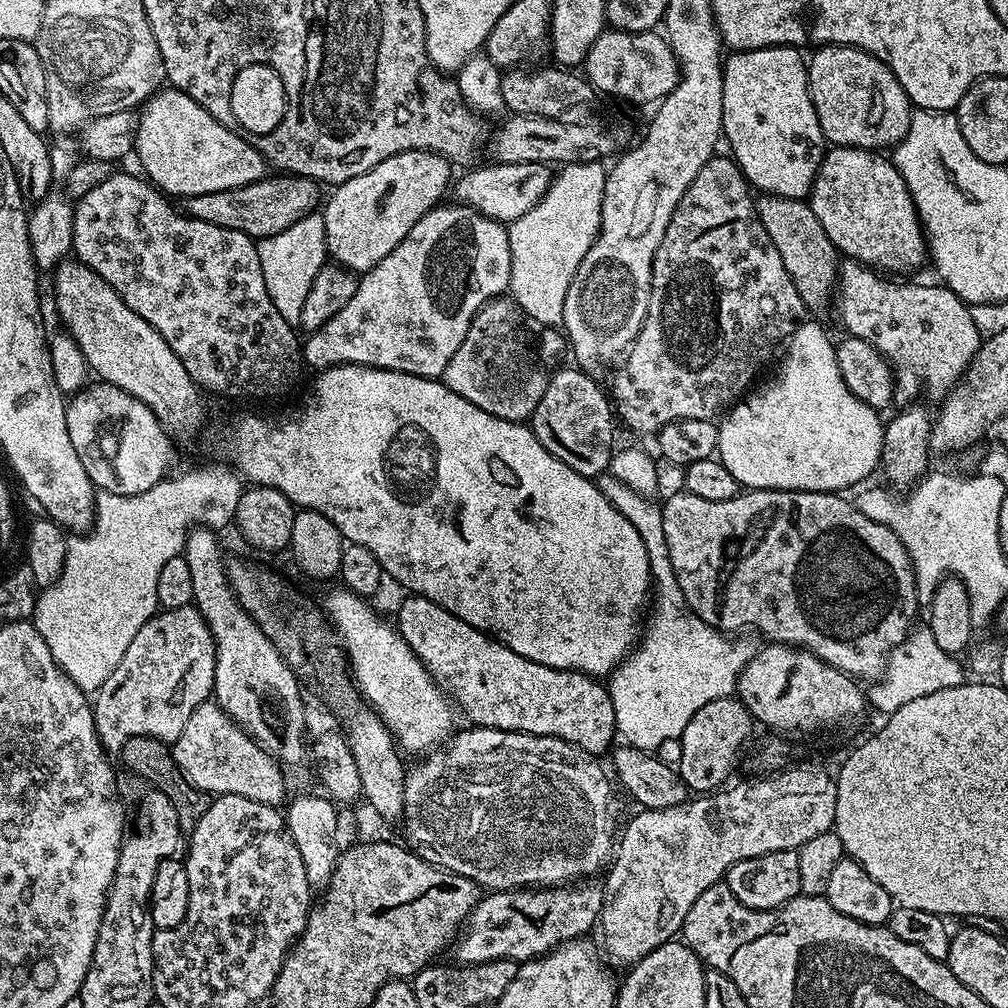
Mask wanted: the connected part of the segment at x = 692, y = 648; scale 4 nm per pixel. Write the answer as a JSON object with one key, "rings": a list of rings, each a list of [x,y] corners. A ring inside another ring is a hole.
{"rings":[[[611,474],[599,477],[598,483],[600,492],[606,494],[606,498],[626,517],[630,526],[634,526],[634,530],[642,534],[646,542],[646,552],[650,558],[654,603],[643,625],[638,647],[629,652],[628,659],[623,660],[619,668],[612,673],[607,690],[612,695],[619,739],[623,743],[634,745],[635,748],[641,748],[643,752],[655,753],[660,750],[656,748],[662,747],[663,744],[668,744],[671,740],[672,743],[679,741],[681,734],[686,730],[686,722],[690,722],[690,718],[694,718],[694,714],[698,714],[698,710],[702,710],[706,702],[720,700],[723,696],[732,696],[737,691],[742,670],[756,655],[758,644],[752,640],[740,640],[744,638],[733,639],[736,641],[731,644],[728,641],[731,639],[725,633],[702,622],[702,618],[698,618],[698,614],[694,614],[688,607],[686,598],[674,578],[674,566],[670,562],[670,550],[666,546],[666,534],[662,530],[660,508],[652,505],[651,499],[640,496],[630,486],[624,485]]]}

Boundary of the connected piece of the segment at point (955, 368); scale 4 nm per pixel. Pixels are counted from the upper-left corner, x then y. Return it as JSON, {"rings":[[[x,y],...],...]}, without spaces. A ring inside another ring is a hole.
{"rings":[[[845,259],[840,265],[838,283],[834,289],[834,308],[840,311],[840,320],[844,323],[844,332],[857,336],[873,344],[888,359],[894,377],[894,400],[897,405],[908,406],[917,399],[920,384],[936,402],[956,387],[958,381],[967,373],[976,352],[980,349],[982,335],[976,320],[972,317],[973,309],[961,300],[960,295],[950,291],[939,282],[933,284],[891,284],[883,280],[866,264]]]}

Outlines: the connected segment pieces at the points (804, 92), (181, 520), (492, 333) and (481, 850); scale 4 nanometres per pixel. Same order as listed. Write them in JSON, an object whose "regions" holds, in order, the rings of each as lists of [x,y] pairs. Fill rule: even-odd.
{"regions":[[[[773,46],[771,48],[756,48],[755,50],[746,50],[745,52],[733,51],[732,57],[723,61],[724,77],[722,78],[722,126],[724,127],[722,136],[732,149],[730,155],[736,161],[744,173],[744,179],[757,193],[767,194],[769,196],[781,196],[782,198],[794,198],[795,200],[805,199],[811,193],[812,183],[816,180],[816,171],[820,169],[820,164],[824,160],[826,151],[826,141],[822,134],[822,126],[818,122],[818,114],[814,110],[814,102],[810,98],[808,89],[808,66],[801,49],[791,46]]],[[[186,470],[175,476],[157,479],[150,490],[133,496],[97,491],[96,514],[91,528],[67,541],[60,577],[37,595],[31,619],[38,634],[42,634],[46,646],[50,646],[50,654],[54,654],[61,670],[85,694],[95,694],[102,682],[114,674],[114,666],[122,662],[122,654],[126,654],[126,646],[134,642],[134,634],[138,634],[149,618],[156,615],[158,570],[162,570],[170,554],[183,553],[190,529],[195,524],[202,526],[205,521],[205,515],[196,514],[196,476],[189,476]],[[144,555],[156,556],[156,561],[147,564],[140,560]]],[[[507,295],[483,304],[470,322],[462,346],[454,350],[454,358],[446,366],[444,384],[466,402],[478,406],[478,410],[494,414],[494,418],[527,421],[538,402],[542,402],[549,378],[533,341],[528,341],[527,326],[524,312]]],[[[468,726],[468,727],[465,727],[465,729],[466,729],[466,730],[465,730],[465,732],[460,732],[460,731],[457,731],[457,732],[456,732],[456,733],[455,733],[455,735],[453,735],[453,736],[452,736],[452,737],[451,737],[451,739],[449,739],[449,740],[448,740],[448,741],[447,741],[447,743],[445,743],[445,744],[444,744],[444,745],[443,745],[443,746],[441,746],[441,747],[439,747],[439,748],[437,748],[437,749],[435,749],[435,750],[433,750],[433,751],[431,751],[431,752],[429,752],[429,753],[427,753],[427,755],[425,755],[425,756],[424,756],[424,757],[423,757],[423,759],[421,759],[421,760],[424,760],[424,761],[422,761],[422,762],[421,762],[421,764],[420,764],[420,765],[418,765],[418,766],[417,766],[417,768],[412,768],[412,767],[409,767],[409,768],[408,768],[408,769],[407,769],[407,772],[406,772],[406,773],[407,773],[407,776],[406,776],[406,778],[405,778],[405,804],[404,804],[404,813],[403,813],[403,817],[402,817],[402,825],[403,825],[403,824],[404,824],[404,832],[405,832],[405,834],[406,834],[406,835],[408,835],[408,840],[407,840],[407,839],[406,839],[406,844],[407,844],[407,847],[408,847],[408,848],[409,848],[409,849],[411,849],[411,851],[413,851],[413,852],[415,852],[415,853],[416,853],[416,855],[418,855],[418,856],[421,856],[421,858],[422,858],[422,859],[423,859],[423,860],[424,860],[424,861],[426,861],[426,862],[427,862],[427,864],[434,864],[434,865],[436,865],[436,867],[438,867],[438,868],[443,868],[443,869],[444,869],[444,871],[446,871],[446,872],[453,872],[453,873],[454,873],[454,874],[458,874],[458,875],[459,875],[459,876],[465,876],[465,877],[466,877],[466,878],[470,878],[470,879],[471,879],[471,880],[472,880],[472,881],[474,881],[474,883],[476,883],[476,884],[478,884],[478,885],[480,885],[480,887],[481,887],[481,889],[484,889],[484,890],[495,890],[495,891],[497,891],[497,892],[510,892],[510,891],[513,891],[513,890],[520,890],[520,889],[523,889],[523,888],[525,888],[525,889],[528,889],[528,890],[532,890],[532,889],[535,889],[535,888],[536,888],[536,887],[537,887],[537,886],[539,886],[539,887],[540,887],[540,888],[541,888],[541,889],[546,889],[546,888],[559,888],[559,887],[561,887],[561,886],[568,886],[568,885],[571,885],[571,884],[572,884],[572,883],[573,883],[573,882],[580,882],[580,881],[583,881],[583,880],[584,880],[584,879],[585,879],[585,878],[592,878],[592,877],[595,877],[595,876],[592,876],[592,875],[594,875],[594,874],[595,874],[595,872],[596,872],[596,871],[598,871],[598,870],[599,870],[599,868],[601,868],[601,870],[604,870],[604,869],[607,869],[607,868],[608,868],[608,867],[609,867],[609,864],[610,864],[610,861],[611,861],[611,860],[612,860],[612,859],[613,859],[613,856],[614,856],[614,845],[615,845],[615,844],[616,844],[616,843],[617,843],[617,840],[618,840],[618,824],[617,824],[617,828],[616,828],[616,820],[615,820],[615,818],[614,818],[614,817],[612,817],[612,784],[613,784],[613,781],[612,781],[612,780],[611,780],[611,779],[610,779],[610,776],[609,776],[609,773],[608,773],[608,772],[607,772],[607,771],[606,771],[606,768],[605,768],[605,772],[606,772],[606,773],[604,773],[604,768],[603,768],[603,766],[602,766],[602,765],[600,765],[600,763],[601,763],[601,761],[600,761],[600,760],[599,760],[599,759],[597,759],[597,757],[594,757],[594,756],[592,756],[592,755],[591,755],[591,754],[590,754],[590,753],[589,753],[589,752],[584,752],[584,751],[583,751],[583,750],[581,750],[581,749],[580,749],[580,748],[576,748],[576,747],[574,747],[574,745],[573,745],[573,744],[571,744],[571,743],[570,743],[570,742],[566,742],[566,741],[565,741],[565,740],[559,740],[559,739],[558,739],[558,737],[556,737],[556,736],[531,736],[531,735],[530,735],[530,733],[528,733],[528,732],[507,732],[507,731],[506,731],[506,730],[498,730],[498,729],[497,729],[497,728],[482,728],[482,727],[479,727],[479,726]]]]}

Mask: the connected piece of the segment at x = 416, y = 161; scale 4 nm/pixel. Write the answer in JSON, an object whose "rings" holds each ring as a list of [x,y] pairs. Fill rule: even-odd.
{"rings":[[[410,150],[378,162],[378,166],[358,174],[358,178],[335,185],[332,197],[322,204],[328,256],[339,267],[357,274],[378,266],[414,230],[414,222],[445,199],[444,191],[450,188],[448,168],[449,161],[437,152]]]}

